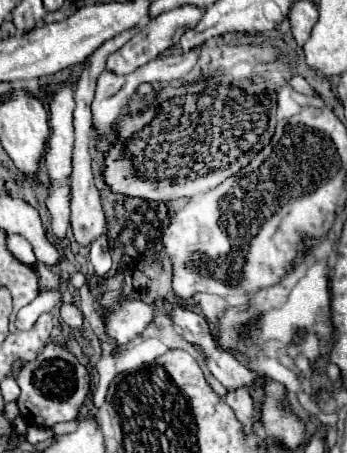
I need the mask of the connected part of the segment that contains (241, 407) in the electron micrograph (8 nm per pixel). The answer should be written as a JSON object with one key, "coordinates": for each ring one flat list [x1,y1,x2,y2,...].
{"coordinates":[[238,389,238,391,230,391,226,395,226,403,232,407,232,411,236,413,238,421,242,423,242,429,246,435,254,433,254,423,256,423,256,409,254,409,254,401,248,395,248,389]]}

